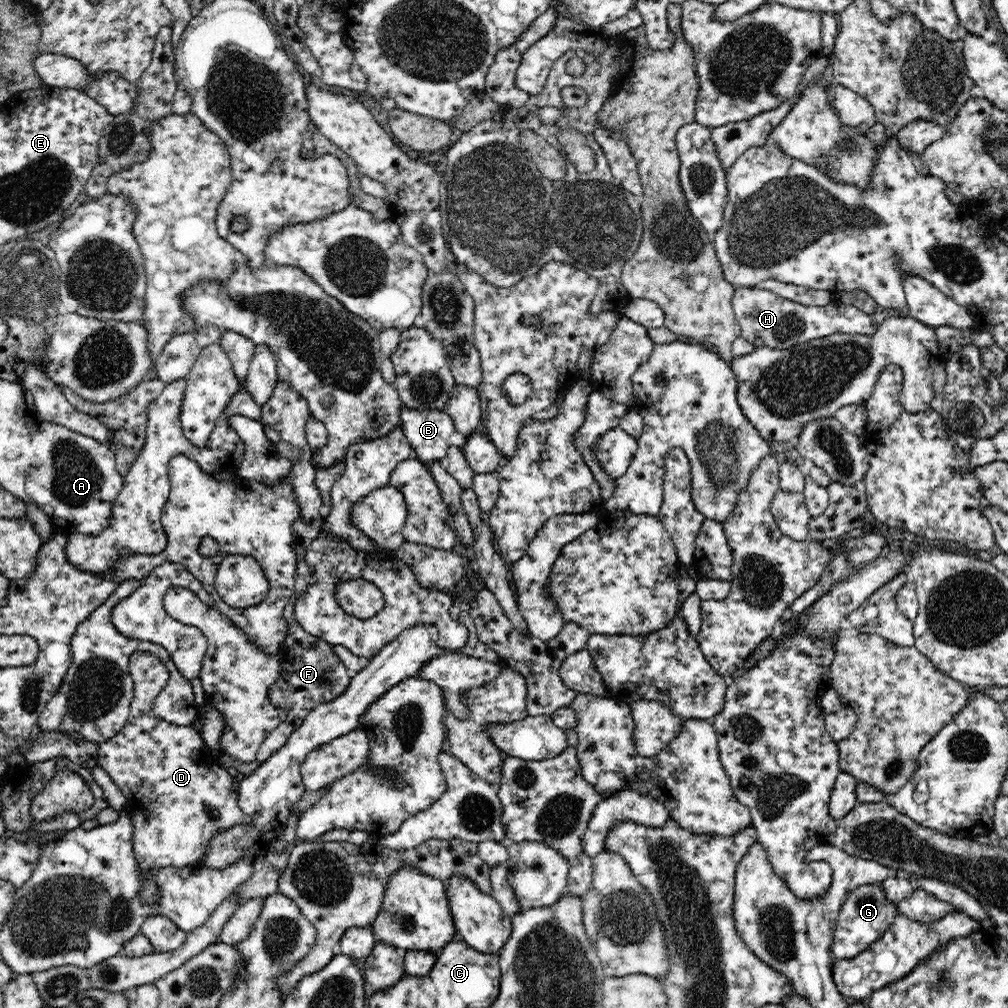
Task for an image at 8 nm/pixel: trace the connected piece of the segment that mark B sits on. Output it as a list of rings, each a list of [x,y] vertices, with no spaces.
[[[404,404],[400,407],[401,432],[416,451],[416,457],[429,466],[434,461],[442,462],[450,445],[450,436],[455,431],[451,416],[444,410],[416,410]]]

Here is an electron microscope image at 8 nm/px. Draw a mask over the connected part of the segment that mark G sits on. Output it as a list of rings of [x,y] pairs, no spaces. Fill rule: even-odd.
[[[881,882],[862,884],[850,890],[848,898],[844,900],[844,905],[840,908],[839,918],[835,921],[831,954],[836,959],[849,959],[863,950],[869,950],[871,944],[888,930],[898,914],[897,907],[894,907],[887,899]]]

